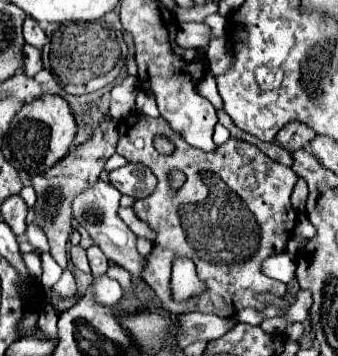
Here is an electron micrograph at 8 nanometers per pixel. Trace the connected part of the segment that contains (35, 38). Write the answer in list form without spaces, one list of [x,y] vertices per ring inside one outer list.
[[[28,17],[28,19],[24,21],[24,39],[26,39],[28,45],[32,45],[32,47],[36,47],[36,49],[42,49],[44,43],[46,43],[44,31],[40,29],[40,25],[38,25],[32,17]]]

